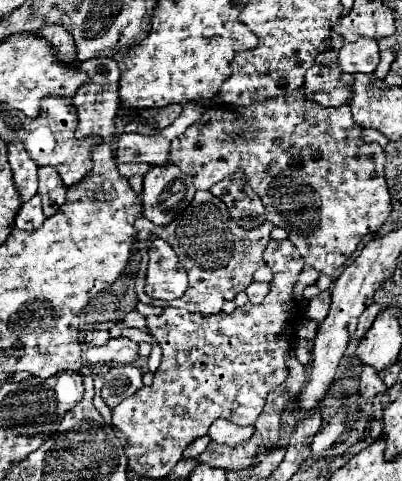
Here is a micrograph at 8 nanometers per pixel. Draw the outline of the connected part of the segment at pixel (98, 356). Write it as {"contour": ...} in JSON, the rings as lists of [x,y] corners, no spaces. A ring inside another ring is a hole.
{"contour":[[[111,338],[105,346],[99,346],[99,348],[89,348],[87,350],[87,360],[91,364],[107,364],[107,362],[113,362],[113,364],[131,364],[139,358],[137,354],[137,348],[139,344],[127,340],[127,338]]]}

